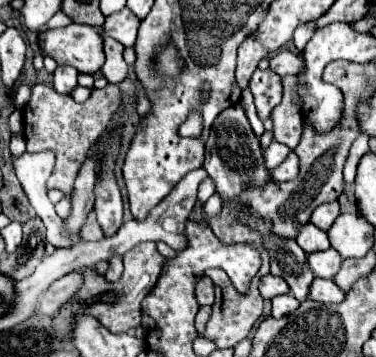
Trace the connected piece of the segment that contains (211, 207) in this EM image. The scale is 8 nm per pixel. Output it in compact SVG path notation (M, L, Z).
M218 195L210 197L210 199L204 203L204 213L206 213L208 219L210 219L210 217L220 217L220 213L222 213L222 199L220 199Z

